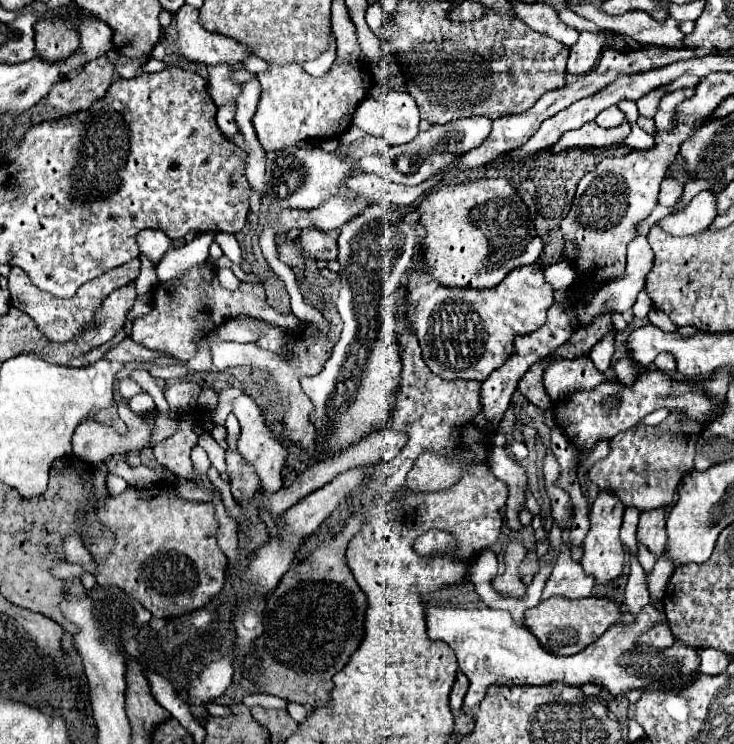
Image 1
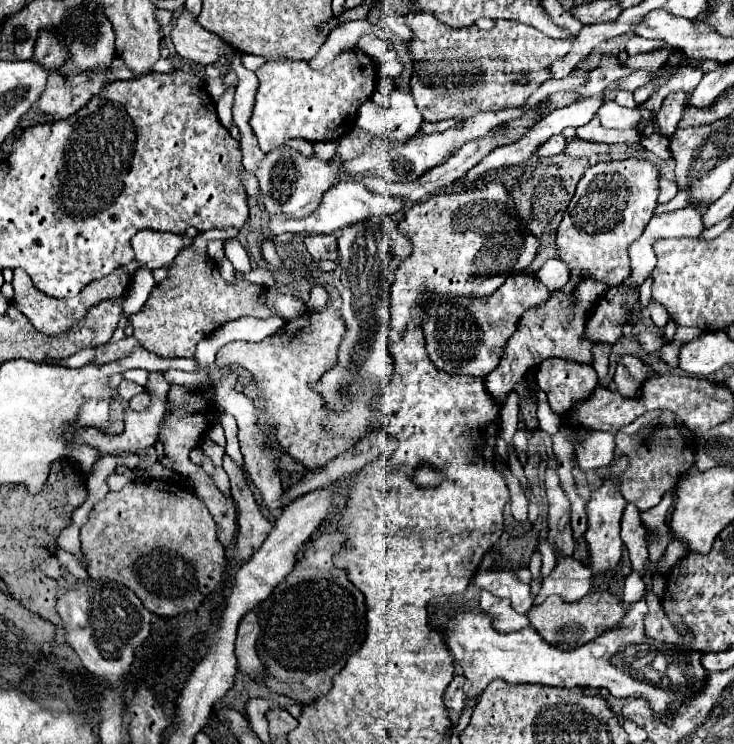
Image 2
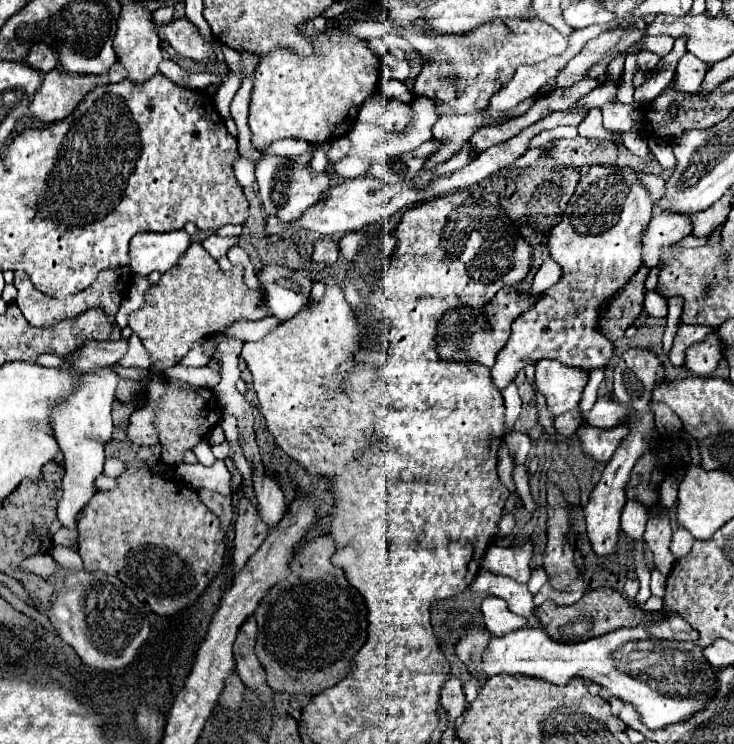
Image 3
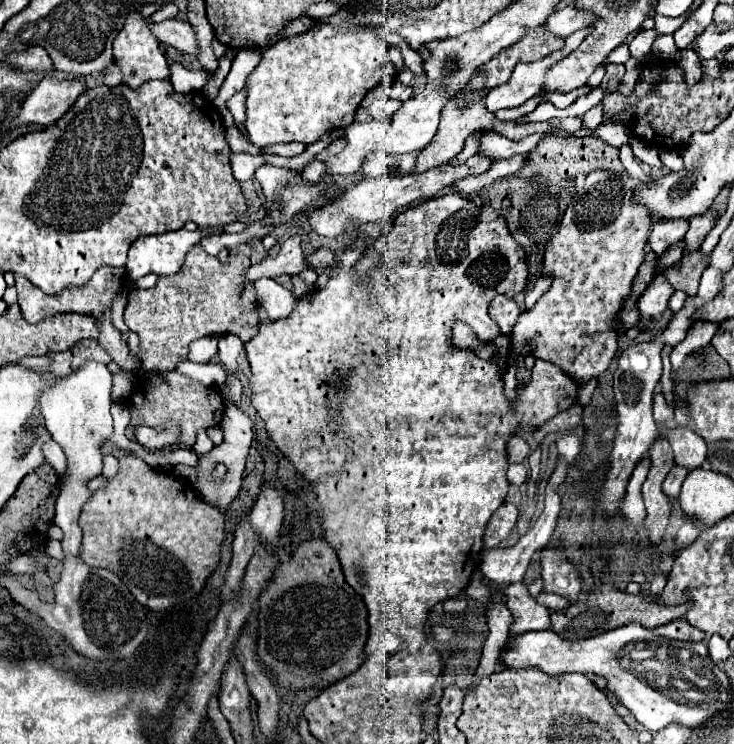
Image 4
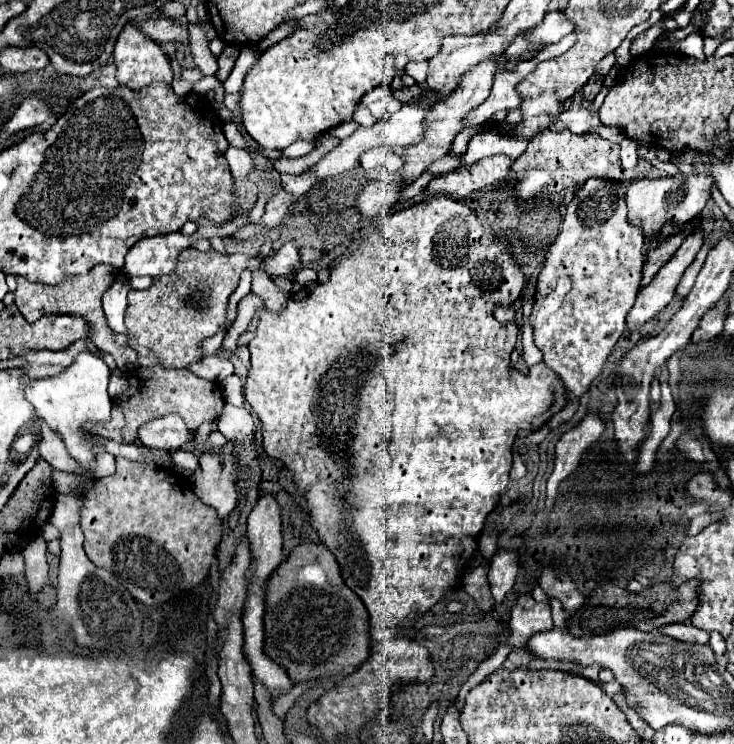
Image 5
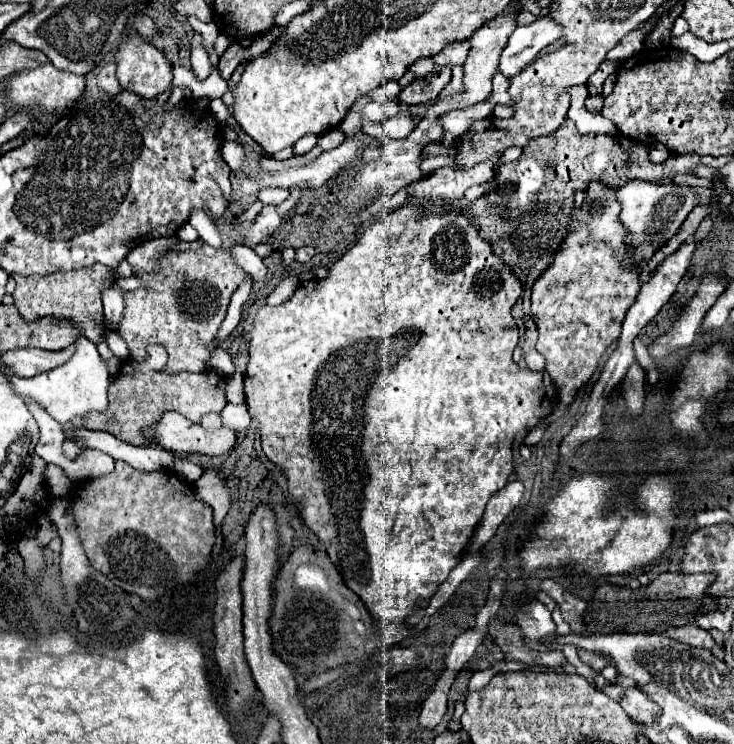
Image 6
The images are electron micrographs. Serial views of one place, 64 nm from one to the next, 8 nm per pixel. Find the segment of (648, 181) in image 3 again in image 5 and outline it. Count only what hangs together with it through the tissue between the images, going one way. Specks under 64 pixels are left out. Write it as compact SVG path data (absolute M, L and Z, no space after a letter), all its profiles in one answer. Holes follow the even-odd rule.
M624 138L620 142L620 158L622 158L622 166L626 170L632 170L638 162L638 144L630 138Z

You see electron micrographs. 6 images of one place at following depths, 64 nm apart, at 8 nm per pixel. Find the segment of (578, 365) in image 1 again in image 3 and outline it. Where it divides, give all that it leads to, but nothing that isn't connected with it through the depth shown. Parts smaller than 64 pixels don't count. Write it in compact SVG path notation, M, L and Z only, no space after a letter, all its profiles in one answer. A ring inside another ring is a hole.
M540 360L536 364L536 392L542 392L546 408L554 418L578 406L586 382L588 374L572 366L562 366L554 360Z

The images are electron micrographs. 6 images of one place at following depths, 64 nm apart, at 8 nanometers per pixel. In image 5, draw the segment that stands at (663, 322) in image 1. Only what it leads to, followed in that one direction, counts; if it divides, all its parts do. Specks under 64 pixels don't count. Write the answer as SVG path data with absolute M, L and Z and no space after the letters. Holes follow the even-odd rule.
M694 230L694 234L690 234L682 242L678 252L660 268L654 280L648 286L642 286L642 290L638 292L636 304L626 316L628 334L632 334L636 328L640 328L644 322L652 320L660 310L666 308L666 304L672 300L676 292L678 282L682 280L682 274L692 264L700 246L702 246L702 234L700 230Z

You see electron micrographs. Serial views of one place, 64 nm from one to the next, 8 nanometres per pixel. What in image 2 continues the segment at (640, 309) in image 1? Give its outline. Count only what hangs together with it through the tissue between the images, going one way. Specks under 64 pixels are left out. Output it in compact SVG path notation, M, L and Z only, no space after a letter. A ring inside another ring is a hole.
M650 274L639 289L639 296L640 296L639 309L641 310L646 308L648 302L652 298L651 294L652 282L653 282L653 276L652 274Z

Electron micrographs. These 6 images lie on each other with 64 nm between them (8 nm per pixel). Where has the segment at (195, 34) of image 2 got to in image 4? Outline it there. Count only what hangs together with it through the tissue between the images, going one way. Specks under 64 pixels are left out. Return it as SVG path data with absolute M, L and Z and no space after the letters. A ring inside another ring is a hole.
M164 20L160 24L152 22L150 24L150 32L158 38L158 42L162 44L170 44L186 54L196 54L198 52L198 44L196 44L196 36L194 30L188 22L182 20Z

